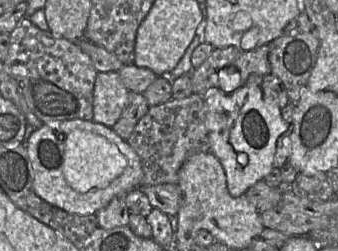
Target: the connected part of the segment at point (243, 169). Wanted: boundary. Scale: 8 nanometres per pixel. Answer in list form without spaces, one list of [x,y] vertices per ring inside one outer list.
[[[218,84],[203,98],[207,107],[209,152],[217,157],[224,169],[230,195],[238,198],[270,173],[277,140],[285,133],[288,124],[281,116],[281,108],[266,95],[261,85],[243,84],[226,92]]]

